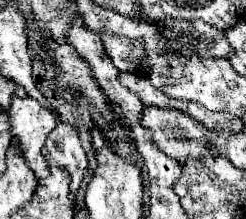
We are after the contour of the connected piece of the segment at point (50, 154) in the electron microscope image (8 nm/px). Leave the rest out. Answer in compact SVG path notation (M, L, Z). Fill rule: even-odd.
M59 122L45 140L43 156L49 162L49 166L61 166L69 172L71 198L75 198L75 194L81 186L81 180L85 176L85 168L89 166L77 132L69 124Z

